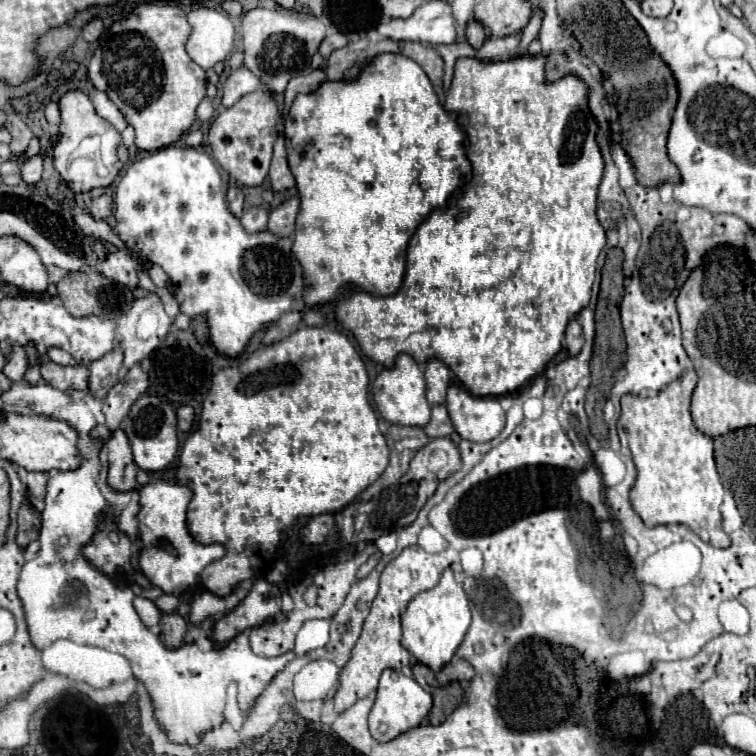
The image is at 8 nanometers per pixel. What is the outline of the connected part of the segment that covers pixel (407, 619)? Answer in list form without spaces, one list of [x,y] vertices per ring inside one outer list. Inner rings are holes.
[[[444,570],[438,584],[430,590],[420,592],[416,598],[410,600],[402,614],[402,646],[422,664],[430,666],[432,670],[442,670],[452,656],[456,654],[458,646],[464,640],[464,634],[470,628],[470,606],[462,584],[454,580],[452,570]]]

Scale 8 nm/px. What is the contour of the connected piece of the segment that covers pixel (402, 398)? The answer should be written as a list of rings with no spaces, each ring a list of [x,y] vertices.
[[[400,354],[392,368],[384,368],[372,384],[372,396],[380,414],[392,424],[426,426],[430,422],[430,404],[426,400],[426,384],[422,366],[408,354]]]

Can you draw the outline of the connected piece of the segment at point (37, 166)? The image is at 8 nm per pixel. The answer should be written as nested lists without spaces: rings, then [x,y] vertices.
[[[36,154],[22,164],[22,178],[26,184],[34,184],[42,178],[42,156]]]

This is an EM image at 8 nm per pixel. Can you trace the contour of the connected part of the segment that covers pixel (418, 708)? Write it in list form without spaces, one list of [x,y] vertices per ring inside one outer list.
[[[384,670],[378,682],[378,692],[376,692],[376,702],[370,710],[370,732],[376,740],[392,740],[398,734],[418,726],[430,712],[432,708],[432,696],[410,676],[400,670]]]

